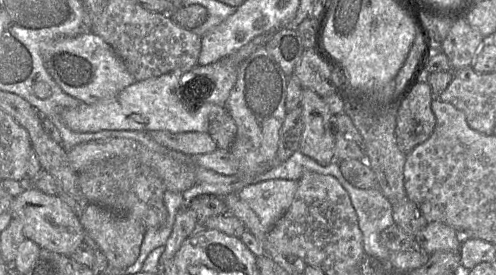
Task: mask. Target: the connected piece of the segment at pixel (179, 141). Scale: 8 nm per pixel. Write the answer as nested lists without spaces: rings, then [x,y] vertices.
[[[156,130],[147,133],[161,146],[186,155],[207,154],[218,148],[208,132],[171,133]]]

